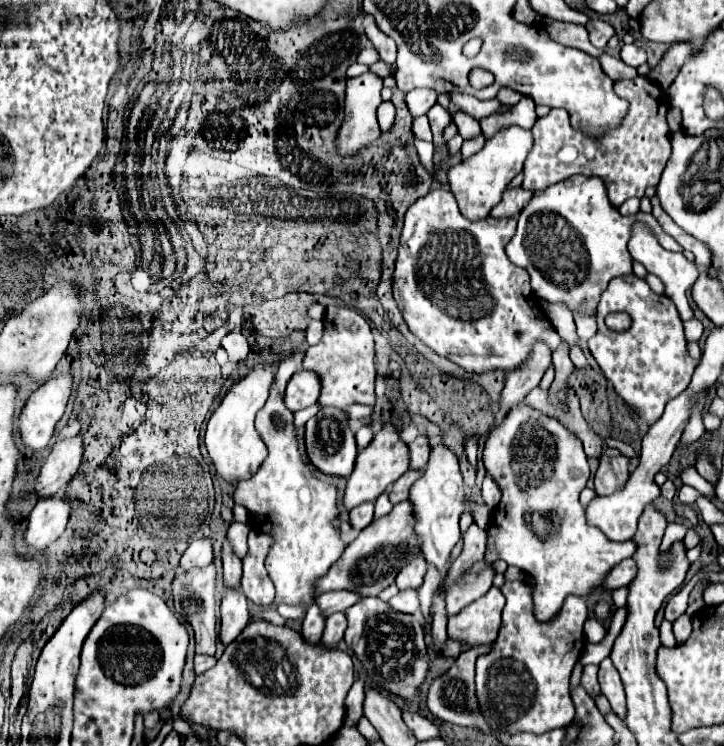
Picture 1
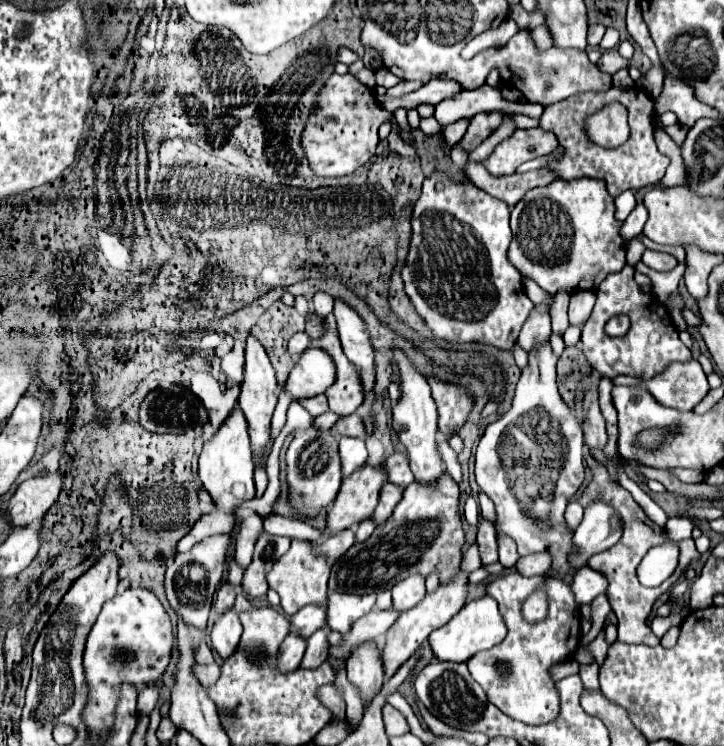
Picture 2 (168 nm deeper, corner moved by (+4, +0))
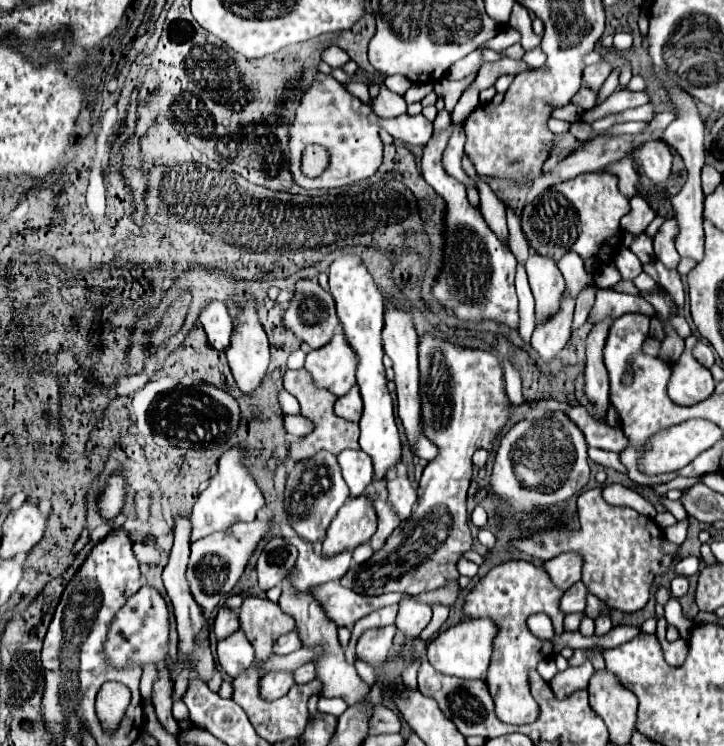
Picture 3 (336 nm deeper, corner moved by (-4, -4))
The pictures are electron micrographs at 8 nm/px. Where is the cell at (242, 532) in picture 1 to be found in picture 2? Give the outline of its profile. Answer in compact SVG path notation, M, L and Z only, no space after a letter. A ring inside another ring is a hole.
M231 556L231 558L229 558L229 576L227 576L227 582L229 582L231 586L239 588L239 586L241 586L241 580L243 580L243 570L237 566L235 558Z

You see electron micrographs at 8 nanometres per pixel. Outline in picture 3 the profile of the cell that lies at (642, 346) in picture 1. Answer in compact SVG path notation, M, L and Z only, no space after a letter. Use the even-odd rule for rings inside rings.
M625 246L619 250L619 254L615 258L615 266L621 272L621 280L635 280L643 272L639 258Z

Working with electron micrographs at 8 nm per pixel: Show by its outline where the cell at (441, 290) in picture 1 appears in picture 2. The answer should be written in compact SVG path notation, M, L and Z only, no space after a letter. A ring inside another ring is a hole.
M435 170L431 176L425 178L423 182L423 194L421 198L417 200L415 208L413 208L413 238L411 238L411 248L409 248L409 256L407 256L407 266L403 268L403 282L405 282L405 292L407 296L411 298L415 310L419 312L419 316L425 318L427 326L431 328L431 332L437 336L437 338L445 338L449 342L483 342L483 344L489 344L489 346L497 346L497 348L503 348L503 350L511 350L519 332L521 332L521 326L523 322L527 320L529 312L533 310L533 302L527 298L525 290L523 290L523 284L521 284L521 274L519 270L509 262L507 258L507 250L509 250L509 244L511 244L511 228L509 228L509 208L507 204L503 204L501 200L495 200L493 196L487 196L487 192L475 188L473 184L461 184L461 182L455 182L451 180L443 170Z

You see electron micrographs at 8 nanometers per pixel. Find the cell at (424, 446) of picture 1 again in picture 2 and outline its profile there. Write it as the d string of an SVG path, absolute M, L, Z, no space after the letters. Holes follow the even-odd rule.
M391 454L385 462L385 470L387 470L387 482L391 482L391 484L405 488L407 484L411 484L415 480L413 472L409 468L407 454Z

